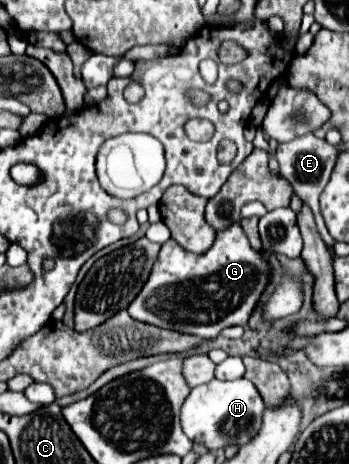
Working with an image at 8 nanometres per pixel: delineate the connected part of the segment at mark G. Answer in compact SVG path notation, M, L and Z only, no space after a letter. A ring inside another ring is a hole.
M234 223L216 231L214 245L202 255L182 249L174 239L166 241L148 281L126 311L130 317L156 327L214 339L226 327L248 325L268 283L268 259L262 251L250 247L244 229L240 223Z

